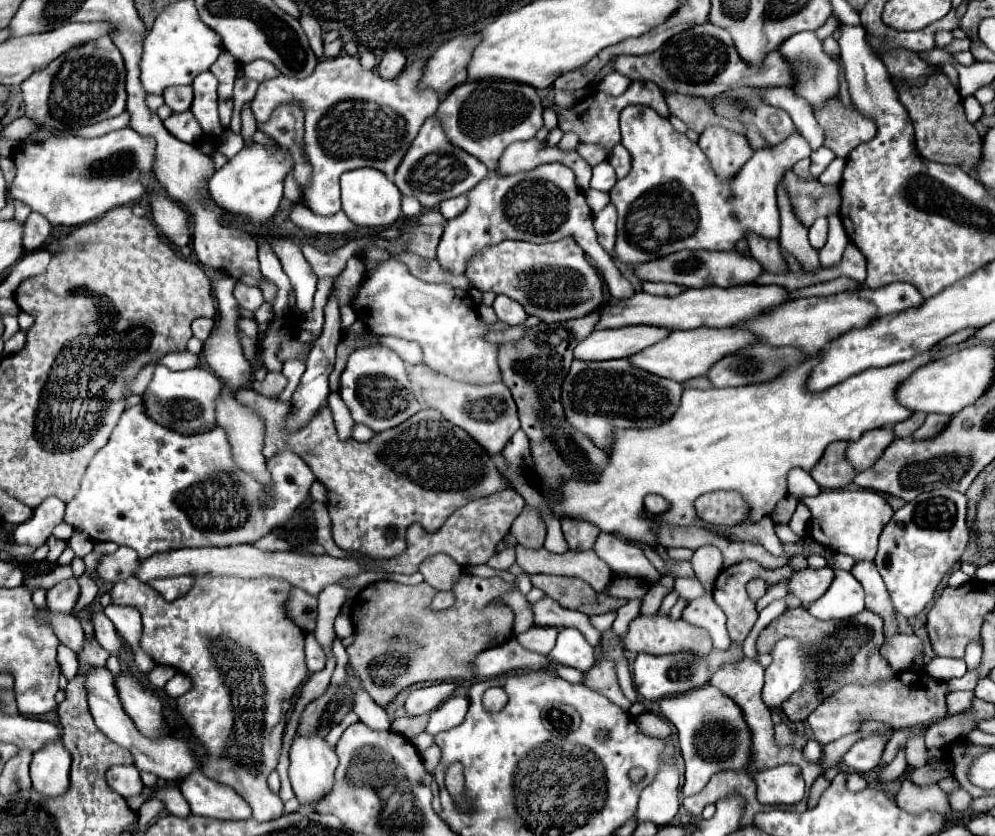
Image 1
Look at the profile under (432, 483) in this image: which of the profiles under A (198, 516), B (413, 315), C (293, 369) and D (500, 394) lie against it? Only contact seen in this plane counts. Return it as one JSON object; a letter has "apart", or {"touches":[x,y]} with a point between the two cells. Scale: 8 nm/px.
{"A":{"touches":[298,457]},"B":"apart","C":{"touches":[280,400]},"D":{"touches":[461,428]}}

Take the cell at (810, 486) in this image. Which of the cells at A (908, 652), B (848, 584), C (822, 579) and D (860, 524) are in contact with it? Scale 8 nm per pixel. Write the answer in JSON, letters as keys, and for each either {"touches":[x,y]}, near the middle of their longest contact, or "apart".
{"A":"apart","B":"apart","C":"apart","D":{"touches":[810,496]}}

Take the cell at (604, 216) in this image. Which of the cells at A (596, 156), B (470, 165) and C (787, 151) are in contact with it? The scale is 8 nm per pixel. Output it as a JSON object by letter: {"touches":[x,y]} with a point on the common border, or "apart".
{"A":"apart","B":"apart","C":{"touches":[616,225]}}

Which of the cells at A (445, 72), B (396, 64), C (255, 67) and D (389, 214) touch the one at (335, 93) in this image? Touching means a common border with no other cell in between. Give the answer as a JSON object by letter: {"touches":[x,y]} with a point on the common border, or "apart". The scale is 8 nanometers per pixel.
{"A":{"touches":[424,88]},"B":{"touches":[390,78]},"C":{"touches":[270,78]},"D":{"touches":[359,168]}}

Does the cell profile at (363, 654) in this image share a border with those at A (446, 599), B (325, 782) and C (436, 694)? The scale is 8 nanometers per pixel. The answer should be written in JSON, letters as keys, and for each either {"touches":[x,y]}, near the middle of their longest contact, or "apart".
{"A":{"touches":[443,609]},"B":{"touches":[311,733]},"C":{"touches":[447,680]}}

